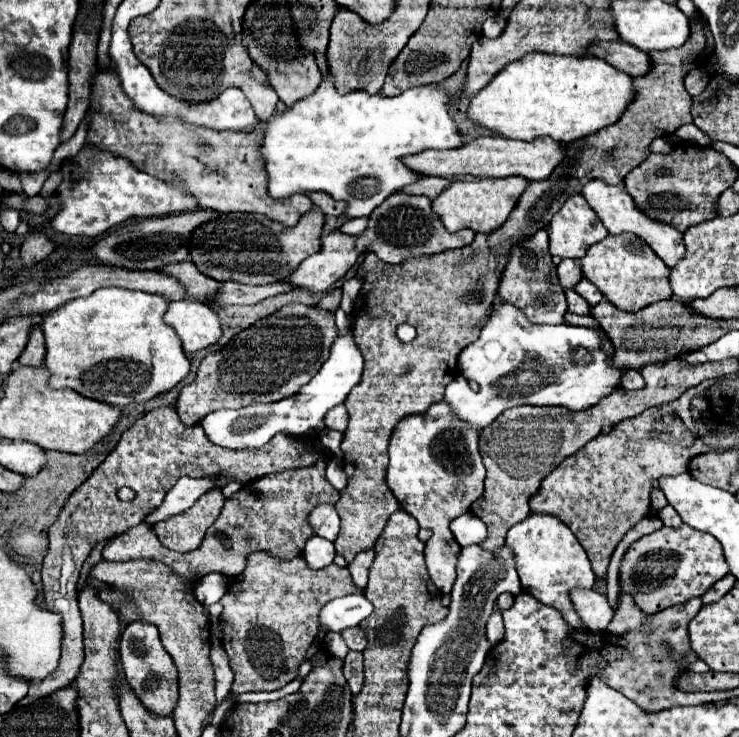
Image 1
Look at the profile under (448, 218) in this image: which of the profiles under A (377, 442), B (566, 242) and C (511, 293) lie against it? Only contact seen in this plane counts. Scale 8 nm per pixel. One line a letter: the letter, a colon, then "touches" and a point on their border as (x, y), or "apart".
A: touches (508, 215)
B: apart
C: apart

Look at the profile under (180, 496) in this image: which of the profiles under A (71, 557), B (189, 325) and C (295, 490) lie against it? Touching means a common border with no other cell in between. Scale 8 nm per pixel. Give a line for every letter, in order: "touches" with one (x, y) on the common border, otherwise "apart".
A: touches (175, 484)
B: apart
C: touches (148, 524)

